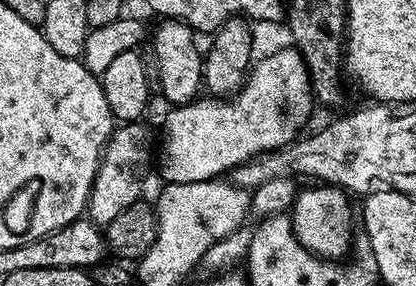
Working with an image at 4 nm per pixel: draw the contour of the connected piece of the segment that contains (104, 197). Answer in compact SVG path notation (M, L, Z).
M120 123L113 128L110 144L100 162L100 169L94 175L92 190L88 196L87 216L95 225L109 225L118 215L141 200L144 180L148 177L148 168L154 165L154 145L152 133L144 123Z

